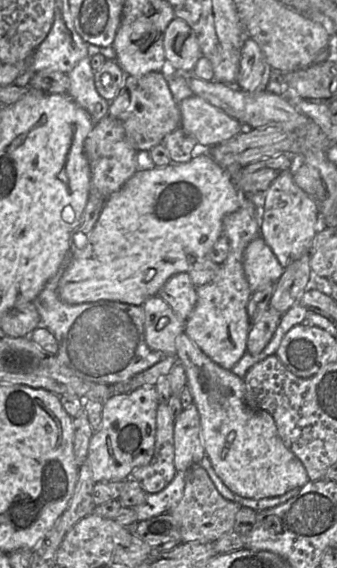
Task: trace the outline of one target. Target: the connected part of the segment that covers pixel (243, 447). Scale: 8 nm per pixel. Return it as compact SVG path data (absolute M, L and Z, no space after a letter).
M185 333L177 336L175 345L177 359L186 372L186 385L191 390L193 403L200 416L205 456L210 459L214 471L224 484L236 495L251 499L279 496L305 485L309 481L307 471L279 437L273 416L246 404L244 380L211 360Z

